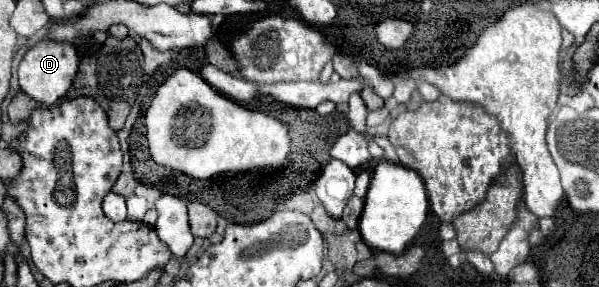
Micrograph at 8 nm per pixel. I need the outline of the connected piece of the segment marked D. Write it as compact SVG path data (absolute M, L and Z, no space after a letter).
M40 40L34 46L28 48L24 54L20 66L18 66L18 78L20 78L20 88L34 98L40 104L56 104L72 86L72 80L78 72L78 52L72 42L56 42L56 40Z

